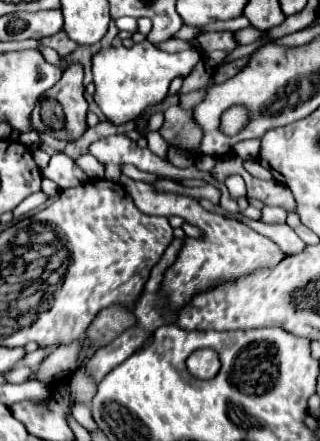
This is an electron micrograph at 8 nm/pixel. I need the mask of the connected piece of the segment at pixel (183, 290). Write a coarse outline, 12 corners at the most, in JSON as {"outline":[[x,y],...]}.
{"outline":[[120,184],[144,214],[180,216],[184,238],[158,294],[176,322],[196,294],[288,256],[242,222],[190,196]]}

